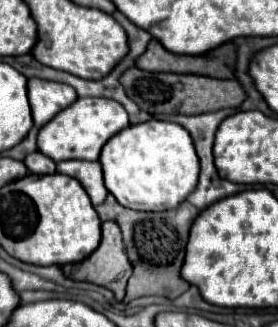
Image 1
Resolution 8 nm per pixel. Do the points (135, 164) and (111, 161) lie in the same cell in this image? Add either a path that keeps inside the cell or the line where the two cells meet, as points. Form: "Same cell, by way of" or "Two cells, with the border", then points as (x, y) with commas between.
Same cell, by way of (111, 165)

